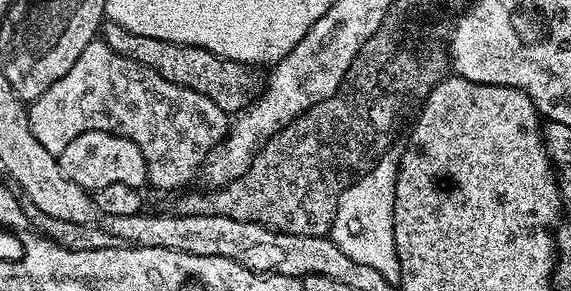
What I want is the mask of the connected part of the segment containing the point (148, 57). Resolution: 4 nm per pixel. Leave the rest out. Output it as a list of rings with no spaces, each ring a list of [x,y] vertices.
[[[112,21],[104,24],[103,41],[115,53],[126,55],[140,67],[159,73],[159,77],[180,87],[190,87],[195,93],[203,93],[203,97],[211,97],[211,101],[215,101],[215,105],[219,105],[219,109],[226,113],[244,111],[259,94],[259,83],[257,87],[257,79],[249,72],[252,70],[246,64],[219,57],[206,47],[188,47],[159,41],[155,37],[143,37],[123,29],[123,25]]]

